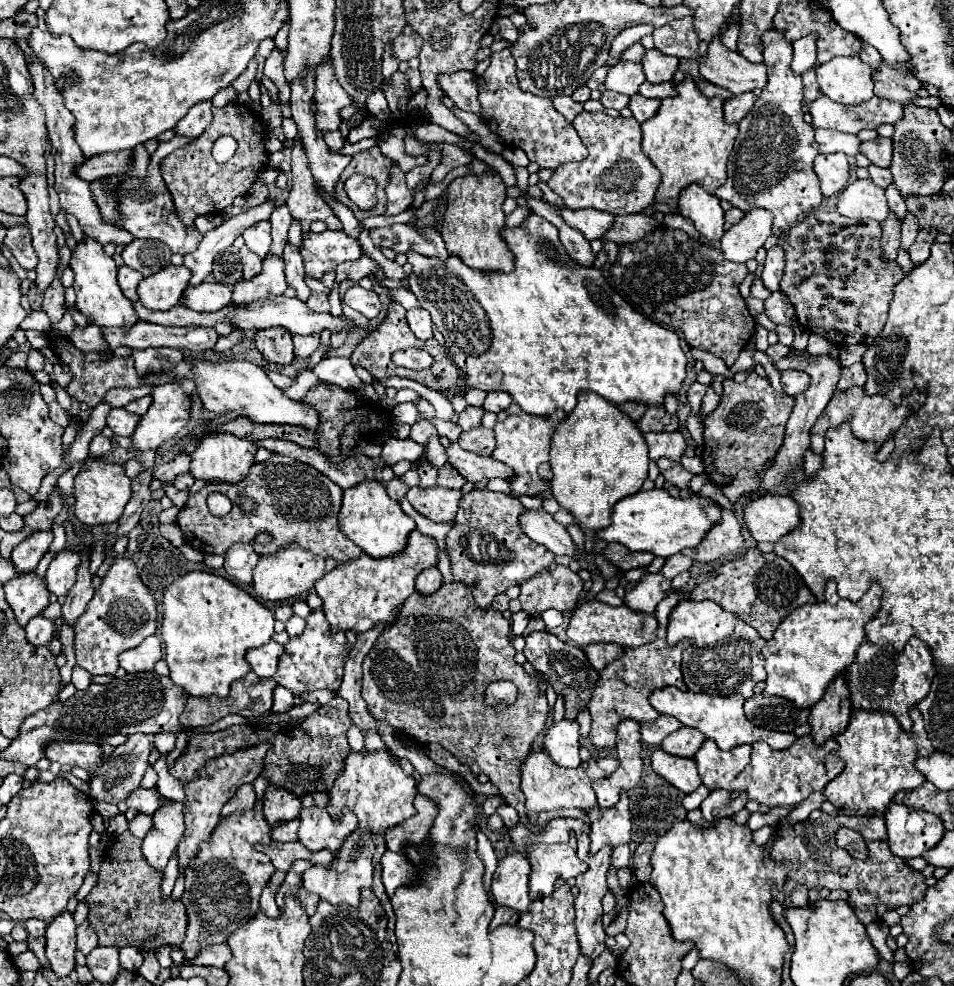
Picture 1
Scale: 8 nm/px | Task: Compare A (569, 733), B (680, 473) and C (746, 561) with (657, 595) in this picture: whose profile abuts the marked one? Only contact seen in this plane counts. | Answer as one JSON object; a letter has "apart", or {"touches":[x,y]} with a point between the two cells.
{"A":"apart","B":"apart","C":"apart"}

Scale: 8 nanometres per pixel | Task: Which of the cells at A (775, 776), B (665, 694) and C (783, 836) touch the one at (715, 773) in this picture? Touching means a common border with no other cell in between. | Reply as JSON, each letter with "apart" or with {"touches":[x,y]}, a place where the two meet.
{"A":{"touches":[750,757]},"B":{"touches":[728,748]},"C":"apart"}

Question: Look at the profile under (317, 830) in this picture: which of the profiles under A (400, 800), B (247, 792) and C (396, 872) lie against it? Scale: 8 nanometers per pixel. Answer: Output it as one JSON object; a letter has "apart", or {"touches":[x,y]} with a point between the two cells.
{"A":{"touches":[341,813]},"B":"apart","C":"apart"}

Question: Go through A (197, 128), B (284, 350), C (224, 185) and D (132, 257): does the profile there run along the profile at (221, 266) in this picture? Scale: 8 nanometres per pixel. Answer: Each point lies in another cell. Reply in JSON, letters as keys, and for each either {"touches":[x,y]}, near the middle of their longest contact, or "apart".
{"A":"apart","B":"apart","C":"apart","D":"apart"}

